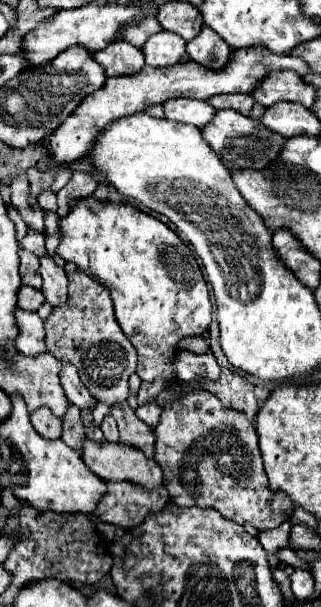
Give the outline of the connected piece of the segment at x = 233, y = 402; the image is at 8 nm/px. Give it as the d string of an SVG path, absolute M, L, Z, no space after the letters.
M221 369L219 381L209 381L209 379L201 377L199 385L201 385L201 389L217 395L217 399L223 403L223 407L241 411L249 419L249 423L255 421L255 415L259 411L259 401L253 393L255 385L249 383L243 373L231 371L231 369Z

